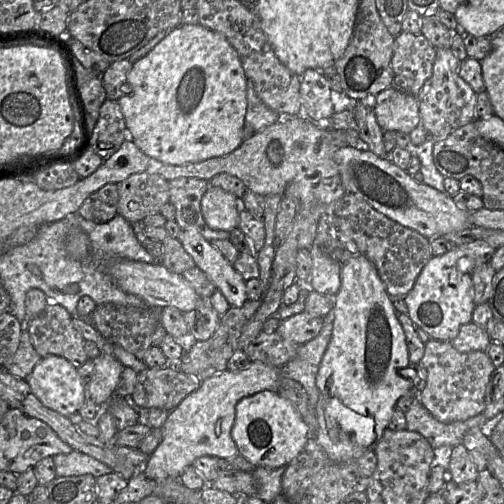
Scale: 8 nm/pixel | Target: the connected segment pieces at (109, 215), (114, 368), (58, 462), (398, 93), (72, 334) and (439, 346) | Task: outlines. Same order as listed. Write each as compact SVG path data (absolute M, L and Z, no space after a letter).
M106 184L86 198L77 213L97 224L106 223L118 214L118 201L117 184Z
M101 354L92 360L95 368L93 378L87 384L87 397L99 406L114 396L124 366L113 354Z
M78 451L53 456L56 477L91 474L95 478L113 470L99 460Z
M395 86L382 90L375 97L373 112L383 131L409 134L421 123L417 97Z
M49 303L40 315L29 319L24 326L42 358L61 356L77 369L89 360L84 350L85 340L75 328L74 318L63 306Z
M430 339L425 343L420 365L427 371L420 402L436 420L442 423L465 421L484 411L486 389L496 368L486 351L462 353L450 341Z

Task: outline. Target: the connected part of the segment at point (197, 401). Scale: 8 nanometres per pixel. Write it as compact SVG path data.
M260 361L251 362L250 366L241 371L225 370L202 381L200 387L187 396L175 409L173 409L164 425L161 427L162 440L155 451L149 456L144 467L128 479L128 484L114 500L118 503L138 502L154 493L157 480L167 477L178 477L184 470L191 466L194 460L201 456L213 456L223 459L231 458L239 454L238 448L231 436L231 430L235 420L237 403L248 396L263 390L277 392L281 367L274 367Z

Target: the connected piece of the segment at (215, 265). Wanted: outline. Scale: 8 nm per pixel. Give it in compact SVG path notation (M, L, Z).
M181 230L178 240L230 306L243 307L247 301L246 281L222 253L197 230Z

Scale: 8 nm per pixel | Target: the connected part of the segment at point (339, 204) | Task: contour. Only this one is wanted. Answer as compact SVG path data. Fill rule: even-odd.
M345 193L340 199L331 203L321 215L315 244L340 265L357 256L368 258L375 265L381 280L385 284L387 293L392 299L404 298L409 293L424 266L434 256L429 239L417 231L391 220L371 207L361 197L352 193Z

